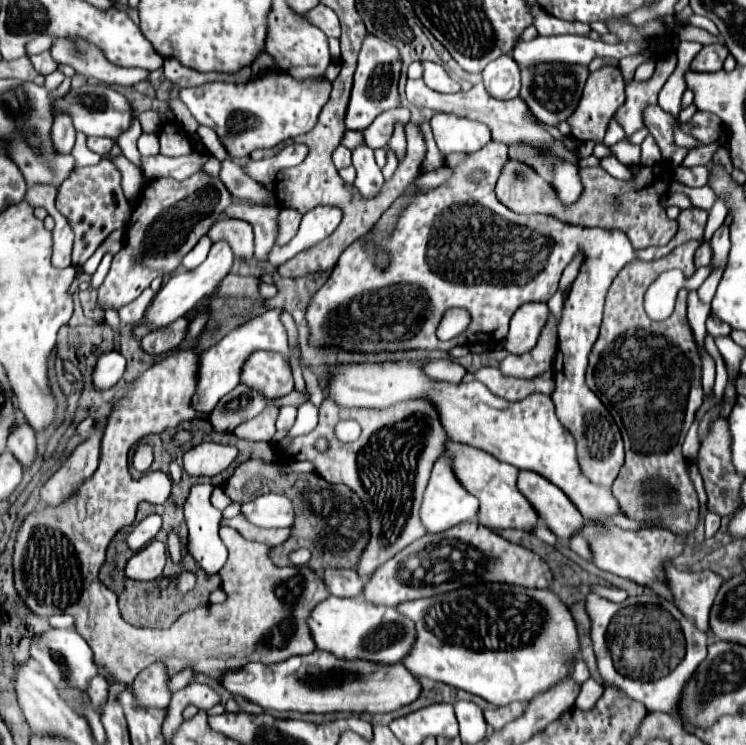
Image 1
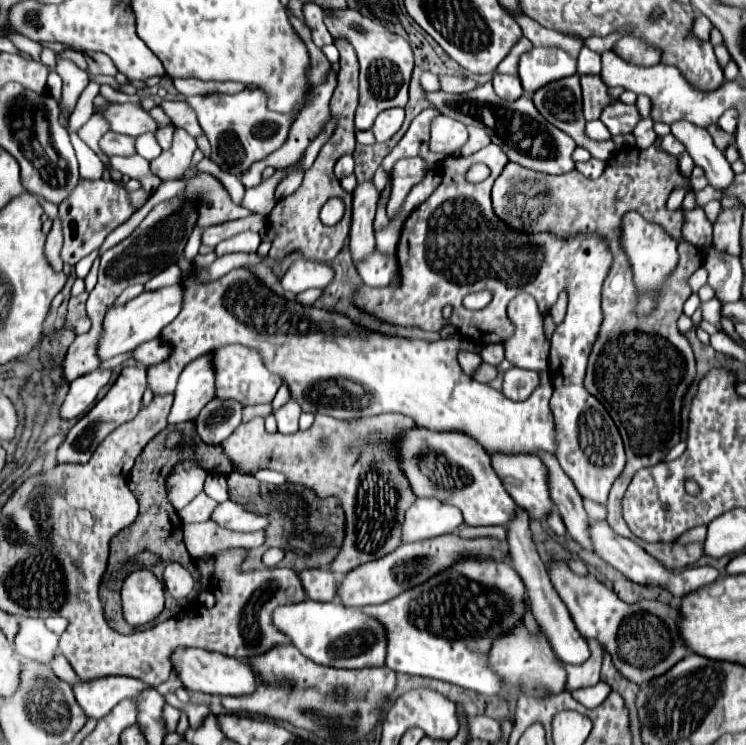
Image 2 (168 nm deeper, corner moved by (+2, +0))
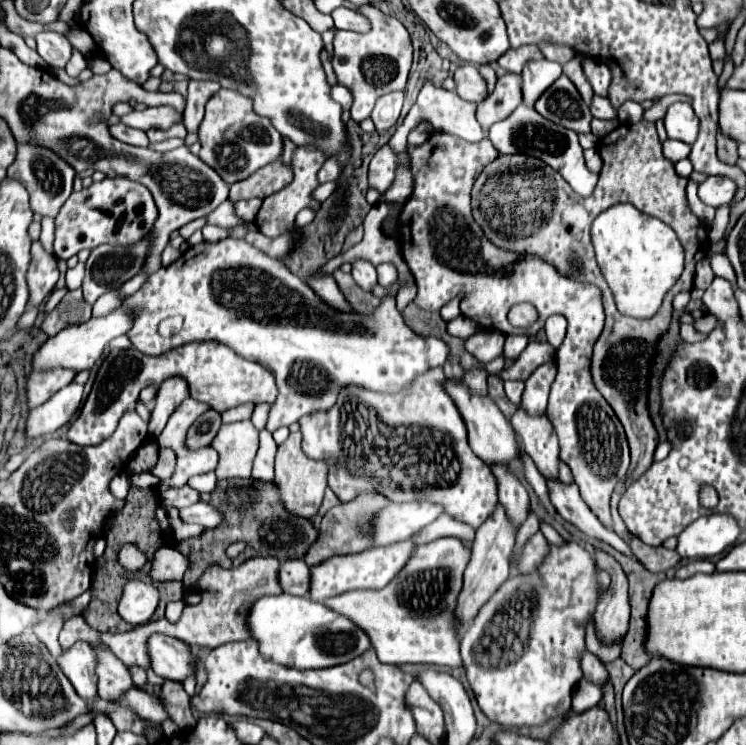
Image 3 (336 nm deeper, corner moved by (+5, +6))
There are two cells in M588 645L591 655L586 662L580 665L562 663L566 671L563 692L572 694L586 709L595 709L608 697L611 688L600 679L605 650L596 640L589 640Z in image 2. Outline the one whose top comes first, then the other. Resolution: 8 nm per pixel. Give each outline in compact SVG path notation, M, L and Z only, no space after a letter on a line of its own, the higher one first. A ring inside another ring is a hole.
M589 640L591 655L586 662L580 665L562 663L566 671L563 692L573 694L576 689L591 687L600 681L600 671L605 650L596 640Z
M600 680L594 686L576 689L576 692L573 692L572 697L574 697L576 701L582 703L586 709L595 709L595 707L598 707L603 703L610 693L610 686Z

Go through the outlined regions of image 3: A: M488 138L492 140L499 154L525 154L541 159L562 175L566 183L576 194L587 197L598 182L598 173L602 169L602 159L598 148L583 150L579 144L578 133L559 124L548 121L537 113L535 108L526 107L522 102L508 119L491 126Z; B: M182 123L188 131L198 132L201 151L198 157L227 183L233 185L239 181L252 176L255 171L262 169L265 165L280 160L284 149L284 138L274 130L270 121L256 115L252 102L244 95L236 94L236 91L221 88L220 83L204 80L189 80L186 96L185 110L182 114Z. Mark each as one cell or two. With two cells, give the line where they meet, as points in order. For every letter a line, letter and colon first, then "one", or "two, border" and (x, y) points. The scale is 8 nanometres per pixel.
A: two, border (584, 150), (583, 158), (585, 165), (597, 174)
B: two, border (222, 88), (219, 88), (206, 101), (203, 115), (198, 125), (198, 131)

